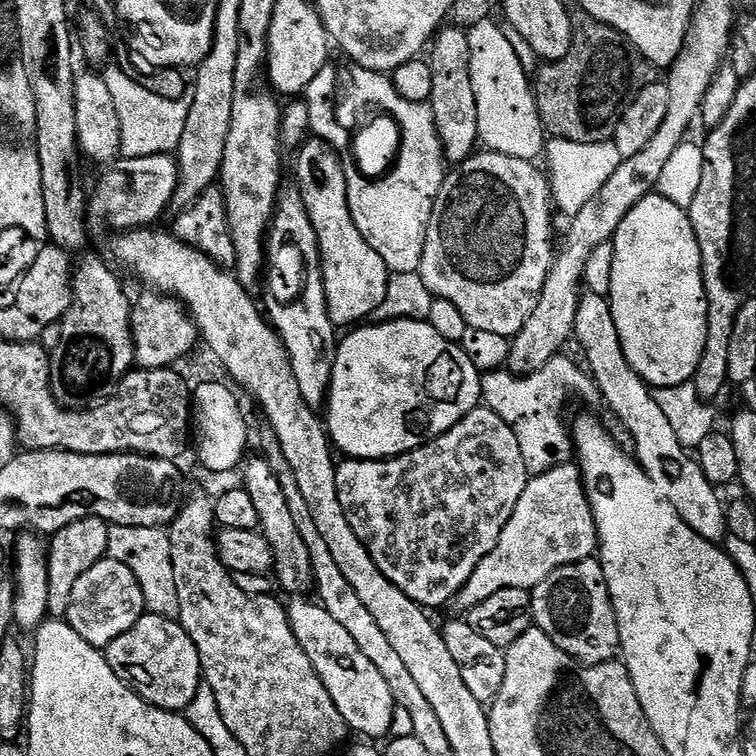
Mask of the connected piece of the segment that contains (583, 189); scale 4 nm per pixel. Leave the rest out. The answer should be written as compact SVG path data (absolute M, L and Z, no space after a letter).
M553 137L545 145L545 160L548 160L549 187L555 207L566 214L576 216L586 204L596 199L607 179L618 170L624 159L623 152L618 150L615 141L605 140L598 143L570 142Z

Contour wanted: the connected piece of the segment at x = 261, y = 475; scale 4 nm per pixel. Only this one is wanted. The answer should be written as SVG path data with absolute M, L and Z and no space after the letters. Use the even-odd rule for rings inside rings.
M267 459L250 460L243 465L243 468L245 468L242 486L246 490L246 494L250 494L254 506L258 510L259 531L266 538L266 542L272 551L274 577L276 576L277 582L286 591L296 592L292 594L311 593L314 585L312 582L312 567L310 566L310 552L306 550L306 542L302 542L302 534L298 534L298 526L294 526L294 517L290 515L286 494L282 490L282 482L278 482L278 478Z

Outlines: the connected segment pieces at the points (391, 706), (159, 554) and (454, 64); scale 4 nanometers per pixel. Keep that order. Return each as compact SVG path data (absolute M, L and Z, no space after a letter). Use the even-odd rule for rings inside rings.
M308 598L293 600L296 601L292 605L289 603L286 608L288 621L302 650L306 650L306 658L310 658L318 678L322 678L330 698L334 698L334 706L338 706L338 714L348 723L348 727L353 733L361 732L364 735L361 737L367 738L369 741L376 742L379 736L387 737L398 705L396 699L392 697L390 686L386 686L386 678L382 678L382 674L378 674L378 666L374 666L374 662L370 662L370 658L366 658L366 654L362 654L362 650L358 650L358 642L354 642L354 638L350 638L346 626L342 626L342 622L330 618L330 614L319 602L312 601L311 604Z
M112 526L108 530L108 556L122 562L134 572L139 586L142 588L142 597L145 599L145 609L153 616L171 616L179 617L180 607L178 606L178 586L174 586L174 562L172 561L172 538L164 528L147 528L146 526Z
M444 26L436 33L430 44L430 63L434 74L434 90L430 107L434 126L444 148L445 161L462 164L477 151L480 139L478 111L470 82L470 42L468 32L459 26Z

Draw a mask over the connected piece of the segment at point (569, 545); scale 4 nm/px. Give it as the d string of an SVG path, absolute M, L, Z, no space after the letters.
M571 463L546 470L529 479L514 514L510 514L510 522L506 522L506 530L502 530L502 538L498 538L498 546L478 562L474 574L456 596L454 608L460 611L457 613L467 614L500 590L531 590L546 582L554 570L591 560L597 552L596 523L579 467Z

